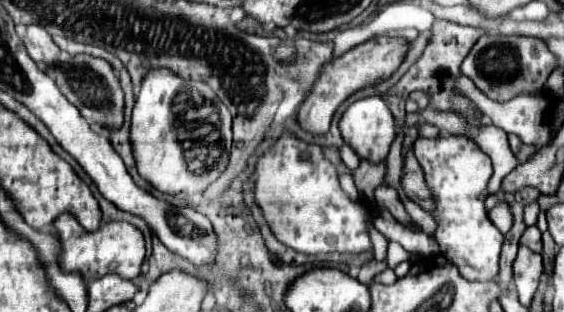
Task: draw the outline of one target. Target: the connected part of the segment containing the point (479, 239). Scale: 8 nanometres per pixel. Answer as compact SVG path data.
M466 138L416 140L414 152L416 152L416 158L420 160L426 186L430 188L434 204L436 204L434 210L432 210L432 218L436 220L436 230L434 230L432 236L440 244L442 254L446 256L446 260L450 260L460 270L460 274L466 280L474 280L474 282L494 280L496 284L500 284L500 280L498 280L498 270L500 270L498 260L500 260L500 248L502 248L502 234L490 222L486 208L484 208L484 200L488 196L486 186L488 186L488 180L492 176L490 158L472 140L466 140Z

